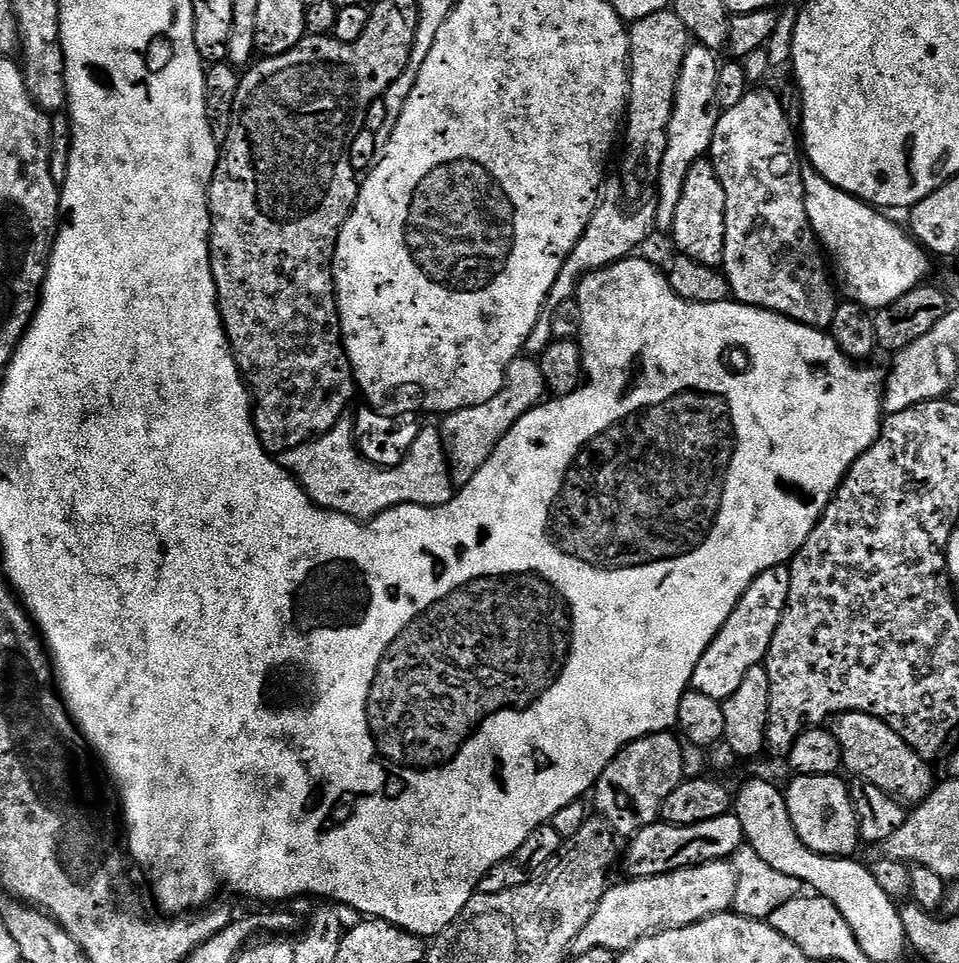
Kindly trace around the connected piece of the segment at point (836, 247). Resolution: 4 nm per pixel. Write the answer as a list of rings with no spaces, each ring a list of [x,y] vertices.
[[[811,166],[801,167],[800,173],[804,183],[804,201],[806,202],[806,214],[810,218],[810,226],[816,232],[816,239],[820,241],[823,251],[830,257],[835,275],[838,280],[838,275],[840,275],[841,282],[848,287],[848,292],[852,295],[849,297],[855,303],[869,310],[885,308],[890,306],[890,302],[902,298],[902,294],[914,290],[919,284],[929,279],[929,253],[905,229],[904,233],[888,217],[891,215],[885,214],[873,205],[864,203],[857,196],[851,196],[849,192],[843,192],[838,186],[826,182],[826,178],[822,178],[822,174],[815,172]]]

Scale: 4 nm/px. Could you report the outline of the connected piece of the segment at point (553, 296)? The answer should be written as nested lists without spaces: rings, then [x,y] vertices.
[[[609,175],[601,185],[601,198],[595,208],[594,214],[587,223],[586,230],[583,231],[582,238],[574,246],[574,250],[567,256],[566,262],[560,269],[558,278],[555,279],[554,286],[551,287],[547,302],[540,313],[537,327],[548,328],[552,324],[552,316],[558,311],[560,306],[573,299],[576,287],[588,272],[595,272],[600,268],[606,268],[616,261],[625,260],[631,257],[633,252],[646,238],[655,233],[657,220],[657,204],[655,199],[649,198],[640,206],[627,211],[626,205],[622,204],[625,191],[623,179],[619,176]]]

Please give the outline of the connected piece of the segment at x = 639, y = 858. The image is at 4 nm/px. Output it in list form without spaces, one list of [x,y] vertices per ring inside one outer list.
[[[735,814],[695,822],[694,825],[672,825],[657,822],[636,832],[628,841],[624,852],[624,876],[633,880],[650,878],[658,874],[689,868],[691,864],[705,864],[711,860],[728,860],[745,847],[742,822]]]

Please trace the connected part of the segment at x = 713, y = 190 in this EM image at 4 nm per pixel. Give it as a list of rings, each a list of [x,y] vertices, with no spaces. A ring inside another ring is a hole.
[[[711,159],[696,160],[686,174],[682,196],[678,198],[678,210],[674,210],[674,226],[670,236],[676,243],[675,251],[688,256],[702,266],[719,269],[724,262],[726,246],[726,190],[714,170]]]

